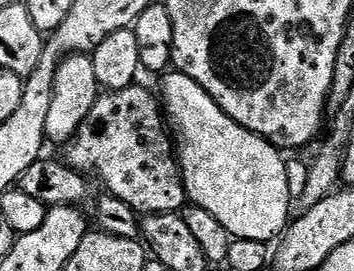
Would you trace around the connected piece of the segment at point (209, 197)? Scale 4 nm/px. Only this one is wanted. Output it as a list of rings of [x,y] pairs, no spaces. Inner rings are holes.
[[[176,70],[160,77],[157,96],[166,119],[166,127],[174,141],[178,164],[184,178],[186,197],[194,207],[214,215],[230,237],[238,240],[270,243],[288,227],[293,211],[293,185],[287,178],[287,162],[280,149],[269,140],[239,126],[193,78]]]

